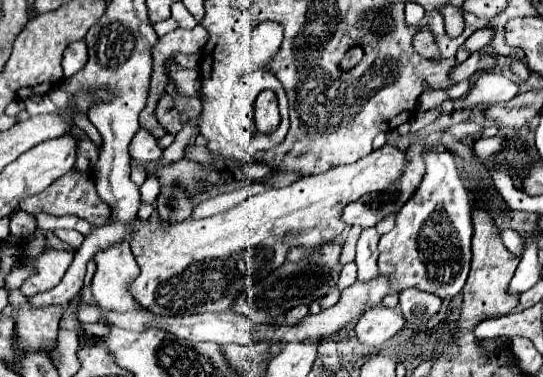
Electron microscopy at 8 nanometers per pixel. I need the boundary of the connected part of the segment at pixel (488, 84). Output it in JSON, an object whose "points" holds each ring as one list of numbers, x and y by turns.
{"points":[[479,71,475,75,475,81,463,101,457,101,457,105,469,107,469,105,481,105,481,103,499,103,509,101,519,93,519,85,515,82,493,73,493,71]]}

